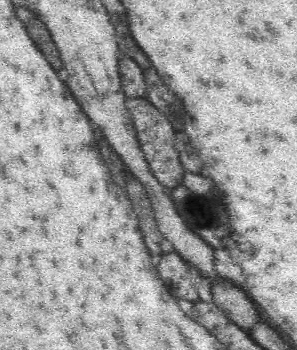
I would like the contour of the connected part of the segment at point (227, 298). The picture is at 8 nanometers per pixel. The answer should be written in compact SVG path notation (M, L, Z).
M226 281L215 283L212 287L214 304L246 332L253 331L253 327L259 323L258 309L254 301L247 295L244 289L234 287Z

